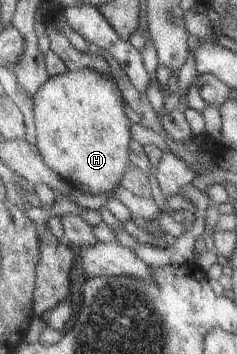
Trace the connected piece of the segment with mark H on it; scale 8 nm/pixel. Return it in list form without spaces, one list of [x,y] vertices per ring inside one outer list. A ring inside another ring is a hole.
[[[88,68],[65,70],[57,76],[48,77],[31,97],[32,119],[36,132],[34,145],[41,160],[55,174],[90,195],[111,192],[129,163],[127,147],[130,139],[130,122],[123,113],[125,104],[114,80]]]

